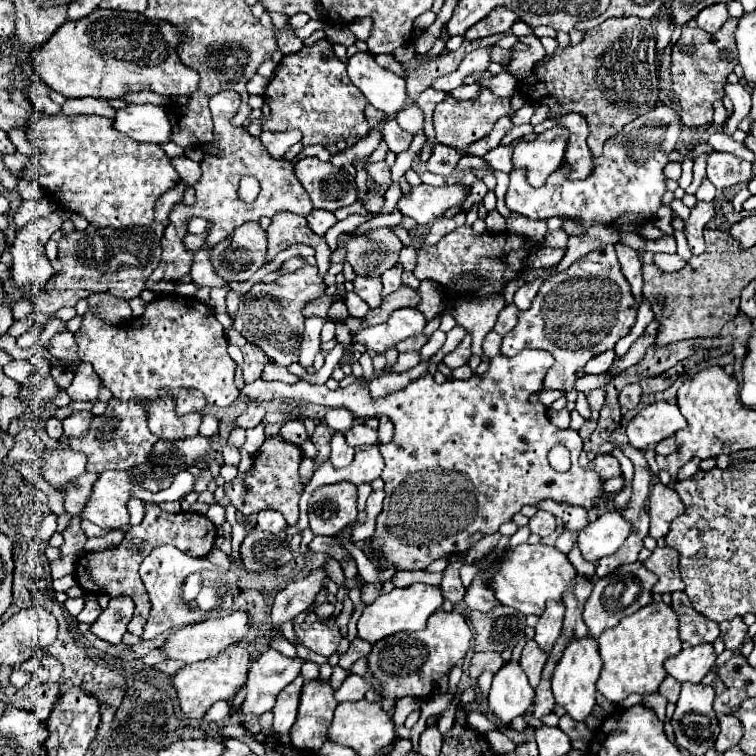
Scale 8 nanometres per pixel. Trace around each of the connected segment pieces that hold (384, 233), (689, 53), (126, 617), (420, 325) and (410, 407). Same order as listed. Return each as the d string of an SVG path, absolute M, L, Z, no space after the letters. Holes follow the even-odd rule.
M377 228L361 238L349 238L345 244L347 260L355 274L381 276L385 270L399 262L401 240L387 228Z
M729 18L721 30L709 34L697 26L697 22L687 22L683 26L681 38L673 46L673 60L671 60L671 80L673 92L679 98L681 118L683 124L689 128L705 126L713 122L713 102L723 100L723 86L727 82L727 74L733 72L737 62L737 46L733 32L737 28L737 18Z
M125 596L111 598L109 606L91 624L91 632L109 644L121 644L121 638L127 632L127 624L131 622L133 610L135 606L131 598Z
M401 308L401 310L395 310L387 322L353 334L353 344L361 344L367 350L383 354L389 348L403 342L405 338L421 334L425 326L427 326L427 320L421 310Z
M525 348L521 350L517 356L513 358L507 358L503 354L491 358L491 364L489 364L489 370L485 376L471 376L469 380L447 380L445 384L435 384L433 376L431 374L425 374L421 376L419 380L411 382L405 390L401 392L395 392L383 400L371 400L369 396L369 388L363 386L363 384L351 384L347 388L337 388L337 390L329 390L325 384L323 386L317 386L317 384L309 384L305 380L297 382L297 384L285 384L285 382L265 382L265 380L255 380L251 384L245 384L243 388L243 394L251 400L251 402L267 402L267 400L305 400L305 402L313 402L313 404L319 404L319 406L325 406L325 408L347 408L349 412L353 412L353 415L358 418L370 418L376 416L389 416L391 422L395 424L395 436L393 436L393 442L385 444L385 446L379 446L381 450L381 456L385 460L385 468L383 468L383 482L385 482L385 500L383 500L383 510L381 514L377 516L377 526L375 526L375 532L373 532L373 538L369 542L371 550L373 550L373 558L381 558L381 562L385 562L385 566L391 566L395 570L425 570L433 560L439 560L439 558L445 558L447 554L453 554L453 552L465 552L469 548L469 540L473 534L481 532L483 536L489 536L489 534L495 534L499 530L501 524L509 522L513 518L515 512L519 512L525 504L539 504L541 500L553 500L553 502L559 502L559 504L573 504L573 506L581 506L585 510L591 510L593 508L593 500L595 496L601 492L601 480L599 476L593 472L593 470L583 470L579 464L577 464L577 458L579 458L579 452L583 448L583 440L579 436L579 432L575 430L561 430L557 426L551 424L549 416L547 416L547 408L543 404L531 404L529 402L529 396L533 392L539 392L543 388L543 376L546 375L547 370L553 366L553 354L547 354L547 350L531 350L531 348ZM557 444L563 444L569 452L571 452L571 468L567 472L555 472L547 460L547 454L553 446Z

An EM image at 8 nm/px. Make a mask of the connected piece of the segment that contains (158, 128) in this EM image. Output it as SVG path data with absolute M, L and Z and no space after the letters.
M131 104L125 110L117 110L115 128L141 144L167 144L173 134L165 110L153 104Z

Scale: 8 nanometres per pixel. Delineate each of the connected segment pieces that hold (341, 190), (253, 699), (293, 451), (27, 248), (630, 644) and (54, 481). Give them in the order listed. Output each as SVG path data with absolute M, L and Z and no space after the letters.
M303 158L297 160L295 174L311 196L313 208L335 212L357 202L355 176L351 176L345 168L337 168L331 162L321 162L319 158Z
M273 648L257 656L253 668L249 668L241 712L257 716L269 712L275 704L277 690L283 690L291 680L299 676L303 662L305 660L301 658L285 658Z
M273 436L255 454L255 464L251 472L247 472L245 476L237 476L229 484L225 484L225 494L231 500L231 504L245 516L259 513L264 509L277 510L283 514L289 526L297 526L299 498L305 488L299 476L301 460L303 460L303 454L297 446L287 444L281 436Z
M51 212L45 218L29 222L17 232L17 238L11 246L11 276L15 286L23 292L31 292L31 286L49 282L49 278L55 274L51 260L45 256L45 244L51 234L61 228L61 224L63 218L57 212Z
M651 602L649 606L625 616L621 624L605 630L599 636L599 654L603 660L603 670L597 680L597 690L611 702L619 704L629 694L653 694L667 676L663 662L681 652L679 622L673 608L663 602Z
M65 446L63 452L45 450L43 464L35 468L65 498L65 486L85 472L85 462L87 460L81 452L73 452L69 446Z

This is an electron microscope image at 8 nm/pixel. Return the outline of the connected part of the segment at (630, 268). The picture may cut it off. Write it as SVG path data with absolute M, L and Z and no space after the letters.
M617 244L615 250L617 250L619 262L621 262L623 276L625 276L627 282L631 284L633 298L637 300L637 304L641 304L641 300L643 300L643 296L641 296L643 278L641 278L641 260L639 260L639 256L637 256L637 250L633 250L633 248L629 248L629 246L623 246L623 244Z

